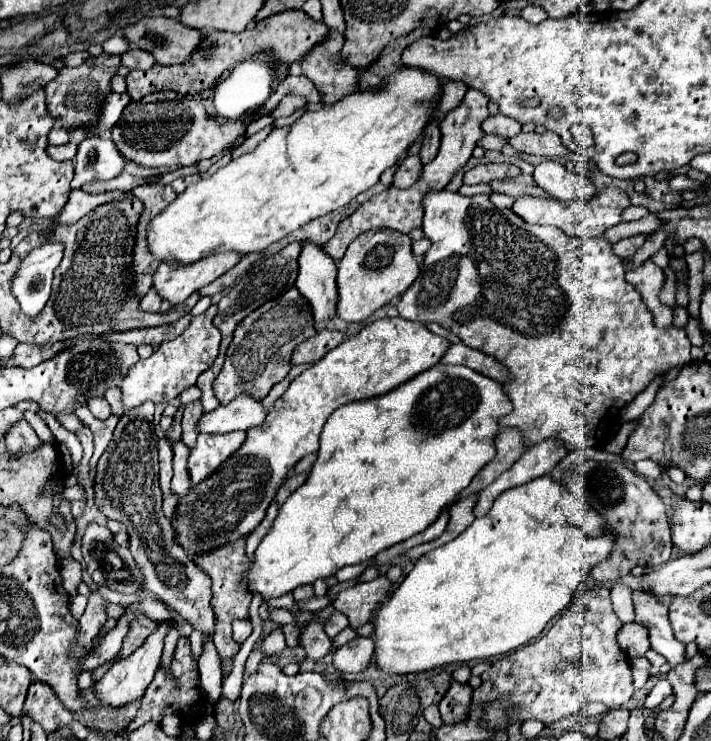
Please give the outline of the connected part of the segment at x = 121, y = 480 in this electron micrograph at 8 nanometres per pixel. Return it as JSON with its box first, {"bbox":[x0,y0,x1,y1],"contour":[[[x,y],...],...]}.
{"bbox":[94,402,214,634],"contour":[[[144,402],[120,416],[114,436],[98,460],[94,478],[94,502],[100,512],[126,524],[130,550],[144,572],[146,590],[156,594],[168,608],[176,610],[192,628],[204,634],[214,632],[214,612],[210,606],[210,576],[174,542],[174,528],[162,512],[162,492],[158,486],[158,436],[152,426],[154,402]]]}

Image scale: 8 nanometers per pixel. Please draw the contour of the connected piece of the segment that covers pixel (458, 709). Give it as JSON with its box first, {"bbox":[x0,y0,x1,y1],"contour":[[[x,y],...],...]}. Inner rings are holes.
{"bbox":[440,682,472,724],"contour":[[[452,682],[450,690],[446,692],[446,696],[444,696],[442,702],[440,702],[442,722],[444,722],[444,724],[464,722],[464,720],[468,718],[470,704],[472,704],[472,690],[470,690],[470,686]]]}

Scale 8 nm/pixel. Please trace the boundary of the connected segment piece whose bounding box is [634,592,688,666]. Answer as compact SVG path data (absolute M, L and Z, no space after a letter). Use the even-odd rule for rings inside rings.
M634 592L634 608L636 608L636 622L646 626L650 632L652 650L662 654L672 666L684 664L688 660L686 646L678 642L672 634L668 620L668 606L660 600L654 600L652 596L646 596L644 592Z

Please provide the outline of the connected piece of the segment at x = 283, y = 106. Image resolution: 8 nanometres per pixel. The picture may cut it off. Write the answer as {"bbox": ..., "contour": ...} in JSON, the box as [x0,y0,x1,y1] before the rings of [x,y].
{"bbox":[272,96,306,118],"contour":[[[284,96],[282,102],[278,104],[278,108],[272,112],[272,118],[280,118],[280,116],[290,116],[294,110],[306,106],[306,100],[300,96]]]}

